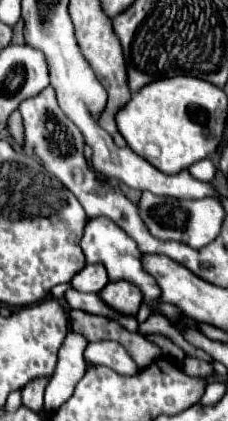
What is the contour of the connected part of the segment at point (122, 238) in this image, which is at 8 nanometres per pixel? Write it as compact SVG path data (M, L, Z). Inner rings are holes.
M100 216L100 218L88 220L86 228L84 228L84 236L80 240L80 246L84 250L84 256L86 256L88 264L104 264L110 282L126 280L126 282L134 284L136 288L140 288L140 292L144 296L142 302L152 308L152 314L160 314L160 316L168 318L174 324L178 324L184 318L184 312L178 306L160 302L160 286L158 286L156 278L144 270L144 266L142 266L142 252L138 250L136 242L118 224L114 224L110 218Z

